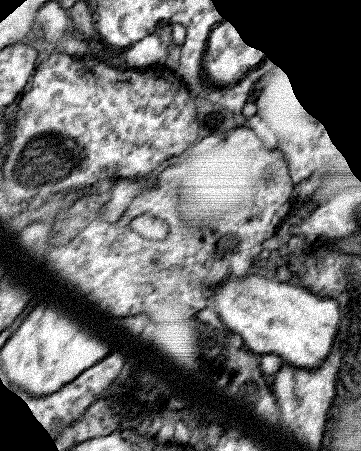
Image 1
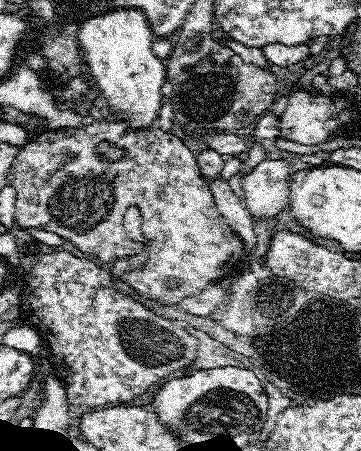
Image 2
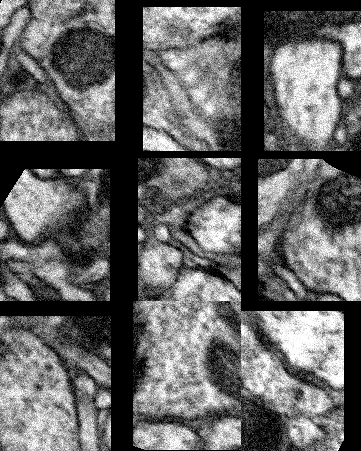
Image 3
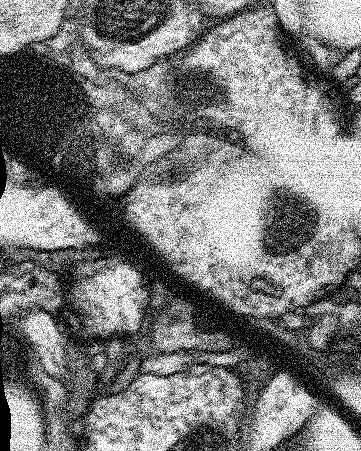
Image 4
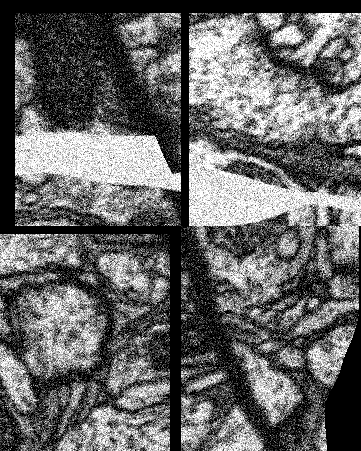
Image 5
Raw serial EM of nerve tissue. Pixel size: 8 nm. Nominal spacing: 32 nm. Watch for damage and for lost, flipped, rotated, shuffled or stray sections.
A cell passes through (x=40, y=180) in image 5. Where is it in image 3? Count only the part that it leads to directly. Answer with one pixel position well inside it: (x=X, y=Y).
(x=302, y=431)

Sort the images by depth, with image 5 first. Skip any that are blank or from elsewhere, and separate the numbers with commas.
5, 4, 3, 2, 1

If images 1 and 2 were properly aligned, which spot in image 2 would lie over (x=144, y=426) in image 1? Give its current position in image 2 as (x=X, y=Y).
(x=360, y=96)

